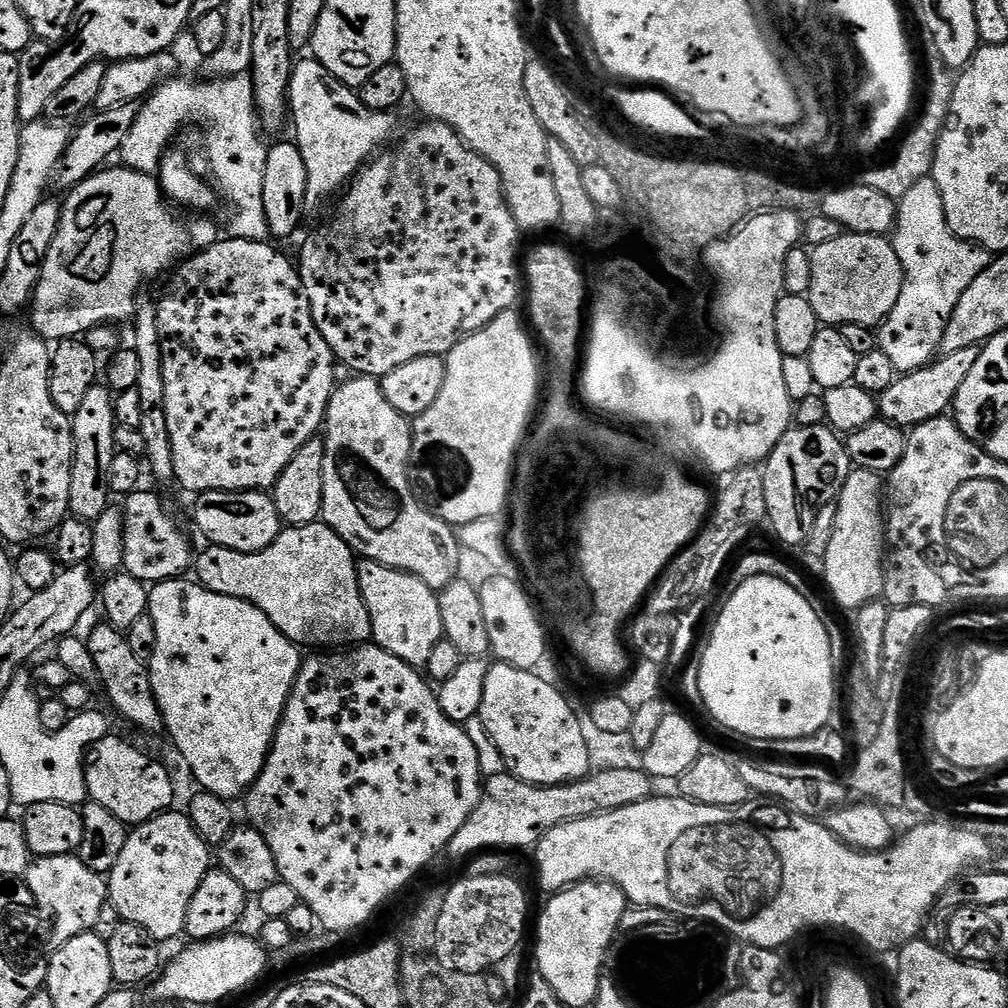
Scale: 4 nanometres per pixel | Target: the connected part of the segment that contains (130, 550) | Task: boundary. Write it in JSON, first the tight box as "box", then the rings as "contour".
{"box":[123,490,194,582],"contour":[[[135,490],[123,497],[124,514],[124,567],[134,578],[145,582],[174,580],[193,567],[194,551],[186,533],[180,529],[172,512],[160,501],[156,492]]]}

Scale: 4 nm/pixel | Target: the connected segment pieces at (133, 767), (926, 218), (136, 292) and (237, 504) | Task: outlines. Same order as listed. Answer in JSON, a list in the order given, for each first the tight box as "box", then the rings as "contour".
[{"box":[84,734,176,826],"contour":[[[109,734],[92,745],[84,758],[84,781],[88,787],[88,800],[98,806],[106,806],[114,818],[123,824],[135,826],[153,820],[161,812],[173,807],[176,788],[172,776],[156,760],[127,744],[120,736]]]},{"box":[878,175,990,374],"contour":[[[931,175],[922,178],[922,182],[914,182],[914,186],[900,196],[896,205],[896,226],[890,239],[898,254],[898,262],[902,262],[904,285],[898,302],[894,302],[894,310],[890,310],[884,323],[879,325],[878,350],[894,362],[897,373],[907,374],[931,364],[940,352],[940,343],[946,334],[950,314],[954,314],[954,306],[958,306],[970,282],[974,282],[974,278],[978,278],[978,274],[982,274],[984,267],[990,263],[990,253],[987,248],[969,244],[952,233],[946,222],[946,206],[942,206],[942,190],[938,190],[938,182],[934,182]]]},{"box":[30,166,218,342],"contour":[[[123,166],[107,168],[108,167],[105,167],[103,170],[93,172],[91,176],[85,178],[81,184],[77,184],[75,188],[71,189],[71,191],[65,195],[68,197],[63,197],[58,234],[46,254],[44,269],[40,275],[40,281],[36,287],[36,292],[32,296],[30,305],[30,313],[32,312],[32,320],[30,319],[31,327],[35,328],[38,335],[43,336],[44,339],[49,342],[80,338],[91,332],[93,328],[99,328],[104,325],[119,325],[119,320],[131,321],[136,315],[136,302],[142,292],[140,283],[142,283],[143,280],[152,280],[159,272],[166,271],[165,273],[167,273],[181,258],[187,258],[199,252],[201,248],[209,248],[209,246],[215,244],[218,239],[216,224],[212,220],[207,220],[209,218],[207,215],[193,215],[193,220],[188,220],[185,224],[182,217],[172,216],[171,210],[173,211],[173,209],[170,207],[169,201],[166,199],[161,189],[159,179],[157,179],[156,176],[147,176],[141,172],[134,171],[132,168],[125,168]]]},{"box":[196,491,282,552],"contour":[[[267,491],[258,492],[202,492],[196,500],[196,528],[208,539],[209,545],[217,544],[235,552],[261,552],[282,530],[282,521]]]}]

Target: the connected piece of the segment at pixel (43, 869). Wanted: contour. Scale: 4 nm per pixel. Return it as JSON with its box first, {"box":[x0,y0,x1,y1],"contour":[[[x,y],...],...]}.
{"box":[26,855,109,948],"contour":[[[79,855],[42,856],[33,859],[26,873],[27,891],[34,894],[50,913],[54,946],[61,948],[70,938],[91,932],[97,927],[102,906],[109,903],[108,881],[80,860]]]}

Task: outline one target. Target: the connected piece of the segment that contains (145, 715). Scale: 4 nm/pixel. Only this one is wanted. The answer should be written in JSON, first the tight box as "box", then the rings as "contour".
{"box":[86,622,165,736],"contour":[[[101,622],[92,633],[86,636],[90,655],[97,667],[99,683],[104,684],[104,692],[116,712],[128,724],[133,724],[140,732],[148,736],[165,735],[164,719],[152,689],[152,673],[145,661],[139,660],[130,650],[127,635],[121,629]]]}

